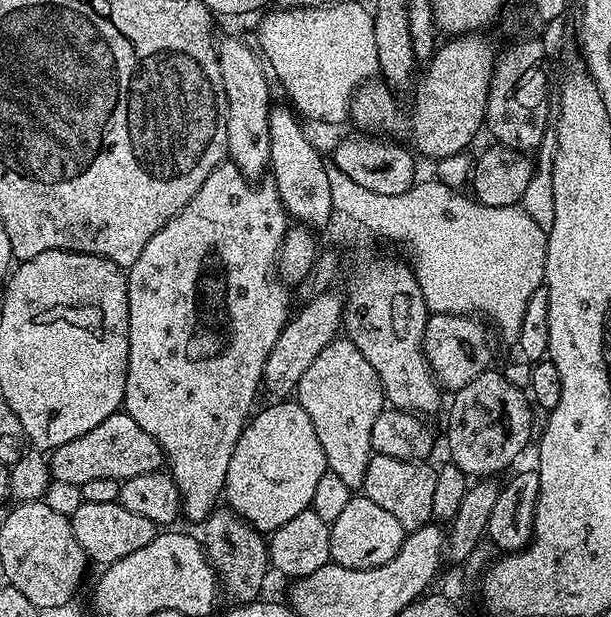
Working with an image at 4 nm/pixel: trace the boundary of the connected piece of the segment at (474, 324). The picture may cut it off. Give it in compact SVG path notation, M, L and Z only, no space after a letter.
M430 313L427 316L422 350L443 390L457 391L468 387L476 375L491 368L490 360L494 357L494 349L490 346L489 332L491 330L481 320L464 313Z

